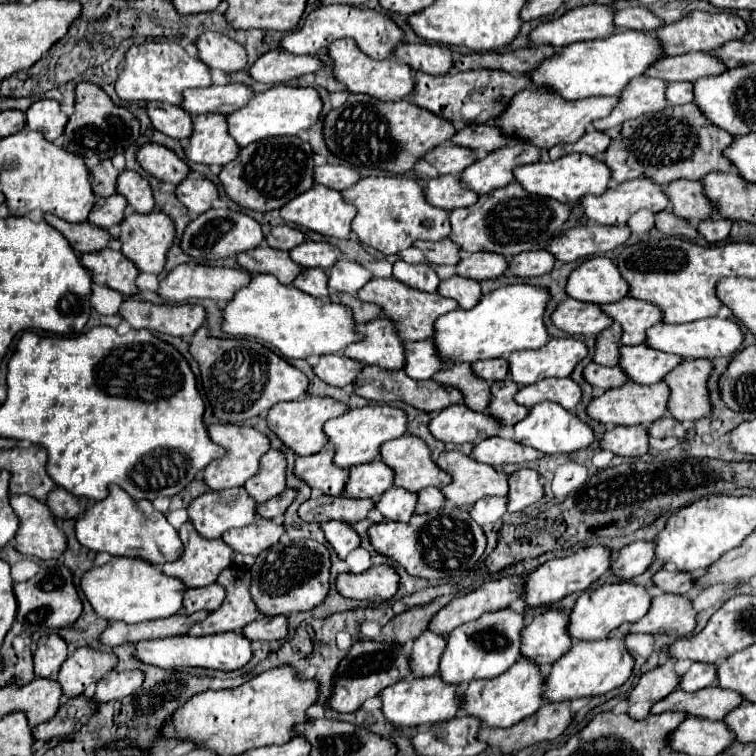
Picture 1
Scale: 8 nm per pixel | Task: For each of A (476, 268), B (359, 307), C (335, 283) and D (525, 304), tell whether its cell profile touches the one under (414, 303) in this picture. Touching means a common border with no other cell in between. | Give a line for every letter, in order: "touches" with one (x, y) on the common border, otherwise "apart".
A: apart
B: touches (371, 302)
C: touches (365, 284)
D: touches (441, 316)

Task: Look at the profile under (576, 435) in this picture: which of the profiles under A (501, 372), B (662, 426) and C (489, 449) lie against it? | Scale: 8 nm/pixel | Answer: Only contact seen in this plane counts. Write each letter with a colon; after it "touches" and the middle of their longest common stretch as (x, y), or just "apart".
A: apart
B: apart
C: touches (529, 446)

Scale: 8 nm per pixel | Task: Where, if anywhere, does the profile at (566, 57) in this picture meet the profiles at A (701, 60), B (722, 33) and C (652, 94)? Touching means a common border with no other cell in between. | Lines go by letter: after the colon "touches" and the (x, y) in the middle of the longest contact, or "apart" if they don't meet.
A: touches (654, 63)
B: touches (661, 41)
C: touches (629, 82)

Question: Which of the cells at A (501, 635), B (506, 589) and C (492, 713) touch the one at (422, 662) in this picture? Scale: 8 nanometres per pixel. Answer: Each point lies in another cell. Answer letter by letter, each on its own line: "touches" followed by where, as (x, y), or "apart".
A: touches (440, 656)
B: touches (436, 633)
C: apart

